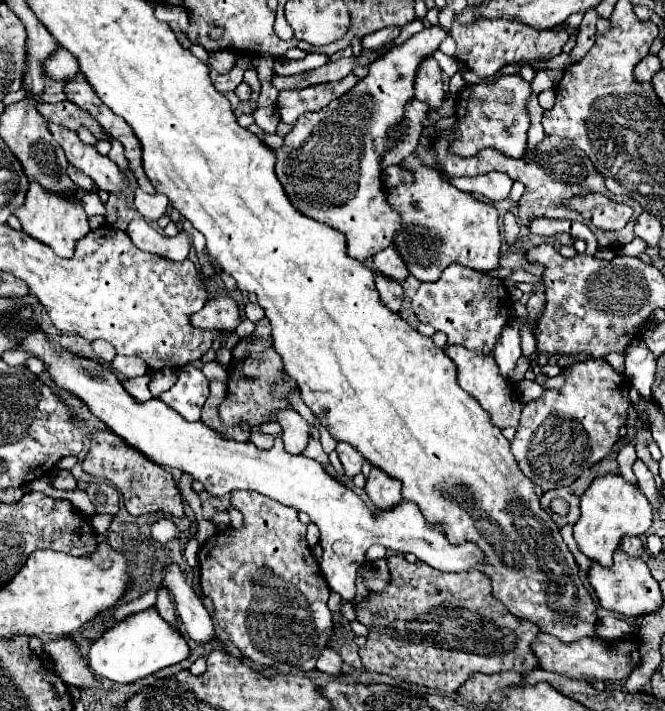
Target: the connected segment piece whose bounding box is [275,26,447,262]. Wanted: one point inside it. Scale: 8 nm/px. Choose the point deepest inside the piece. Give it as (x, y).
(329, 163)

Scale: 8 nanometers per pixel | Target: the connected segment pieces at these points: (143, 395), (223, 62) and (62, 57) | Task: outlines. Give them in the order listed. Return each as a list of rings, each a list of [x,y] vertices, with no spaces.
[[[143,374],[139,378],[127,378],[127,380],[123,380],[123,386],[127,388],[127,392],[137,402],[141,402],[141,400],[151,400],[153,398],[153,394],[149,390],[149,382],[151,382],[151,374]]]
[[[223,50],[223,52],[211,52],[209,54],[209,66],[213,70],[217,70],[219,74],[227,74],[233,66],[235,66],[235,54],[231,50]]]
[[[57,48],[45,60],[45,70],[53,70],[59,74],[59,80],[55,80],[55,82],[67,82],[79,74],[79,62],[65,48]]]

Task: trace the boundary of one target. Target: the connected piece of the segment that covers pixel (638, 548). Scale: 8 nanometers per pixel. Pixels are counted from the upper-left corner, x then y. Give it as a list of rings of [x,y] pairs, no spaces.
[[[627,536],[627,538],[623,538],[623,542],[621,542],[621,550],[623,550],[625,554],[633,556],[633,558],[639,558],[639,556],[645,552],[645,546],[643,546],[643,542],[641,542],[637,536]]]

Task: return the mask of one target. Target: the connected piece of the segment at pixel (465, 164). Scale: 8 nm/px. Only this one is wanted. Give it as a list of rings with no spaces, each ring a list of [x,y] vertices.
[[[447,134],[447,136],[437,136],[435,142],[431,144],[435,158],[441,166],[441,170],[447,176],[477,176],[483,172],[491,172],[491,170],[499,170],[505,172],[511,180],[519,180],[525,184],[525,192],[519,200],[519,220],[529,226],[531,222],[531,214],[537,216],[545,216],[545,218],[579,218],[579,214],[571,212],[569,208],[565,208],[565,204],[573,198],[573,196],[585,196],[589,192],[601,192],[607,196],[607,188],[603,184],[603,176],[599,176],[599,172],[595,170],[595,166],[591,164],[591,160],[587,160],[587,156],[583,156],[583,152],[579,152],[579,148],[575,148],[575,144],[569,144],[567,140],[559,138],[559,136],[545,136],[539,144],[537,144],[537,154],[535,158],[527,164],[527,156],[521,156],[519,160],[503,156],[501,152],[495,152],[493,148],[483,148],[483,152],[475,154],[473,158],[461,158],[461,156],[453,156],[449,152],[449,146],[457,140],[455,134]]]

